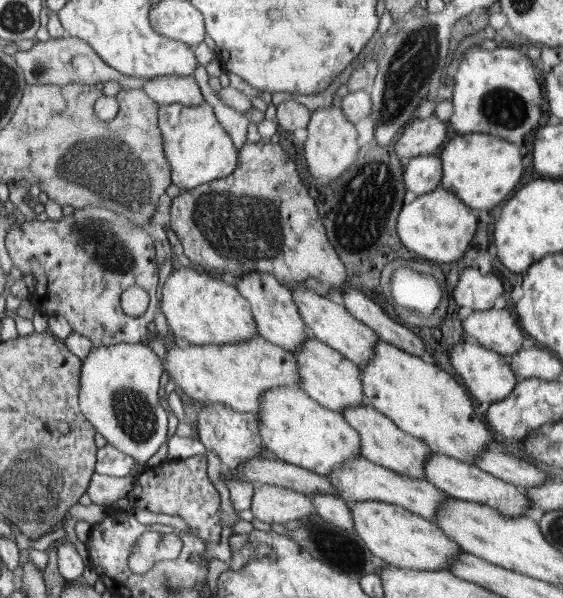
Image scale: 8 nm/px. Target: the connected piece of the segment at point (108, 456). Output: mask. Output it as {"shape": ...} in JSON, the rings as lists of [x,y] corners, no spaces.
{"shape":[[[108,443],[99,449],[98,462],[95,464],[95,473],[112,477],[136,476],[145,469],[146,467],[140,466],[134,458]]]}

